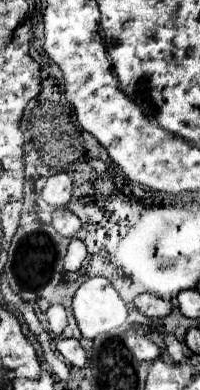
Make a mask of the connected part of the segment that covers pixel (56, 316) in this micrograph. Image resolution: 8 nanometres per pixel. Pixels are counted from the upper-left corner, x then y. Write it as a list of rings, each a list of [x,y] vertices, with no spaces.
[[[55,304],[47,310],[47,324],[49,324],[49,330],[53,336],[59,336],[65,326],[67,326],[67,310],[61,306],[61,304]]]

